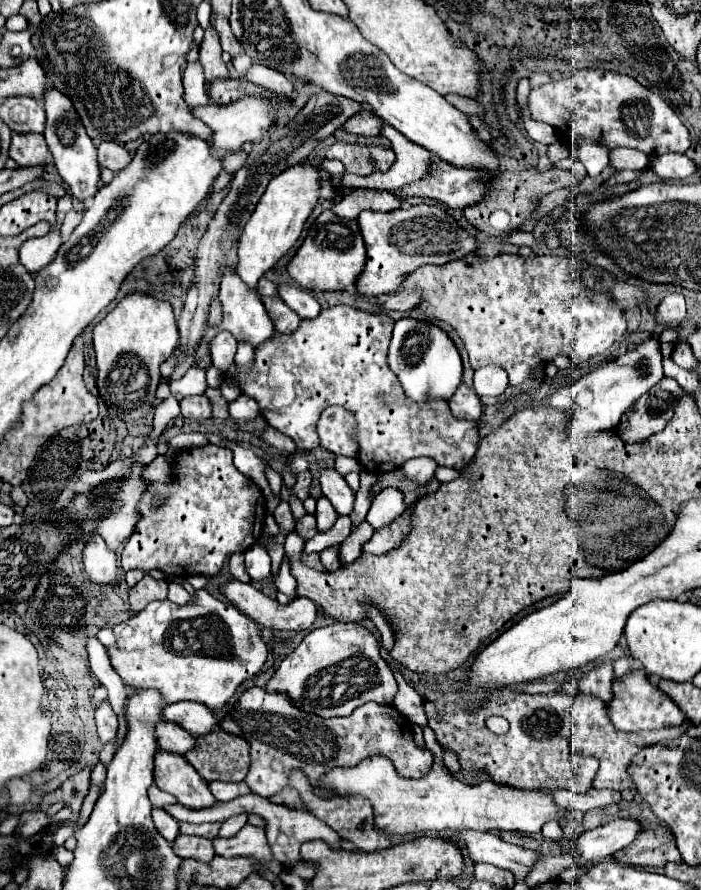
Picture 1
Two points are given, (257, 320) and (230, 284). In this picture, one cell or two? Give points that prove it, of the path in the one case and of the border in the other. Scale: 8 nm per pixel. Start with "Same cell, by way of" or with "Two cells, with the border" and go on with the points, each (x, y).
Same cell, by way of (258, 317)

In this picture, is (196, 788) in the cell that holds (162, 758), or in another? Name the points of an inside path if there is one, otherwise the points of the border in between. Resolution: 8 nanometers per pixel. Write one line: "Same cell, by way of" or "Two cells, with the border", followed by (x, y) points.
Same cell, by way of (194, 782)

